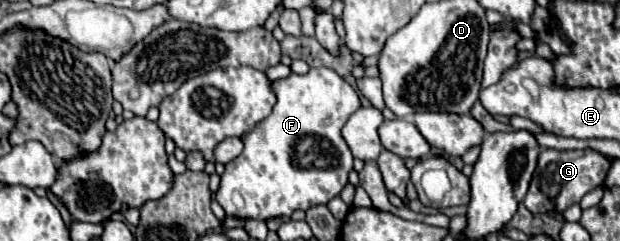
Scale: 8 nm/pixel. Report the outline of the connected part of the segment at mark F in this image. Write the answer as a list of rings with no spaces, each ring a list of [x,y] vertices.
[[[311,67],[309,73],[291,73],[285,79],[273,81],[271,87],[277,97],[271,115],[241,137],[243,153],[229,161],[221,175],[215,199],[225,209],[227,217],[267,221],[271,217],[291,215],[297,209],[307,211],[315,205],[325,205],[329,199],[341,193],[341,189],[347,185],[347,175],[353,169],[353,155],[347,143],[343,143],[341,127],[361,107],[361,103],[357,91],[347,81],[333,69]]]

